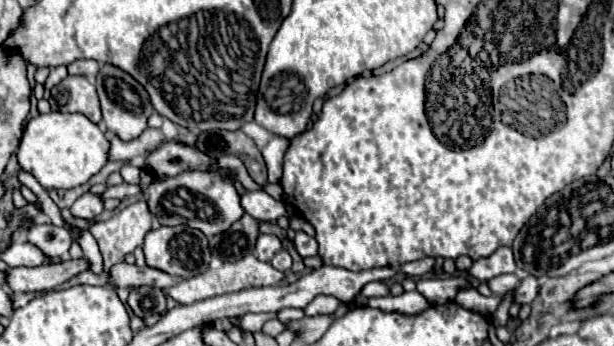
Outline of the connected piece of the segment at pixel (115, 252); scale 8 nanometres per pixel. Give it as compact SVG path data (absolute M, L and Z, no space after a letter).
M139 200L127 208L116 209L113 211L103 211L103 214L100 215L100 220L96 221L89 232L93 234L93 238L97 240L99 244L99 250L101 250L101 256L103 256L103 270L104 272L100 275L94 274L90 269L86 270L71 278L71 280L66 281L55 288L56 290L67 289L79 284L88 284L92 286L107 286L109 285L109 270L111 269L111 264L117 264L117 262L123 262L123 256L127 252L133 252L137 246L143 244L143 238L145 234L151 230L151 218L153 214L149 212L149 206L145 200Z

